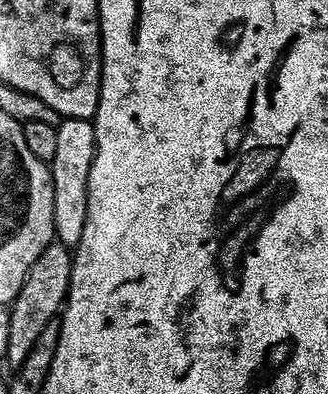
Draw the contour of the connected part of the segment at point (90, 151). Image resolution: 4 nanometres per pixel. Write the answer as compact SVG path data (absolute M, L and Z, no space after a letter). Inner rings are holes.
M62 118L56 129L59 138L55 141L55 157L49 167L49 176L53 179L53 234L56 242L73 249L79 237L83 237L83 221L87 221L87 177L91 177L91 161L95 157L97 142L92 122L87 119Z

